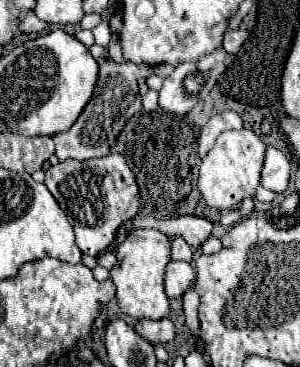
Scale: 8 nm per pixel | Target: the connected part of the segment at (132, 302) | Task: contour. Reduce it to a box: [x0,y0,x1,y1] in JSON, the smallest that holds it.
[110,229,170,319]

